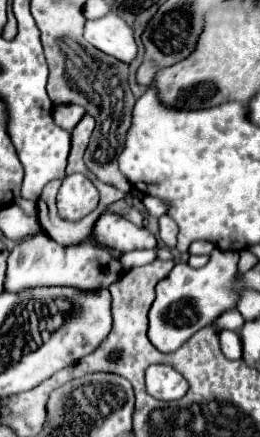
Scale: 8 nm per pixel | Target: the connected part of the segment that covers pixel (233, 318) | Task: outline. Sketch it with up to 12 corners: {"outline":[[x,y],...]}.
{"outline":[[230,311],[216,321],[222,329],[240,329],[244,319],[238,311]]}

